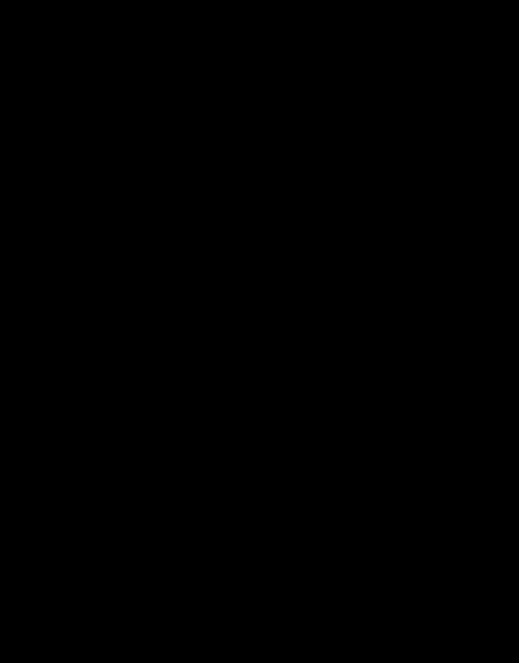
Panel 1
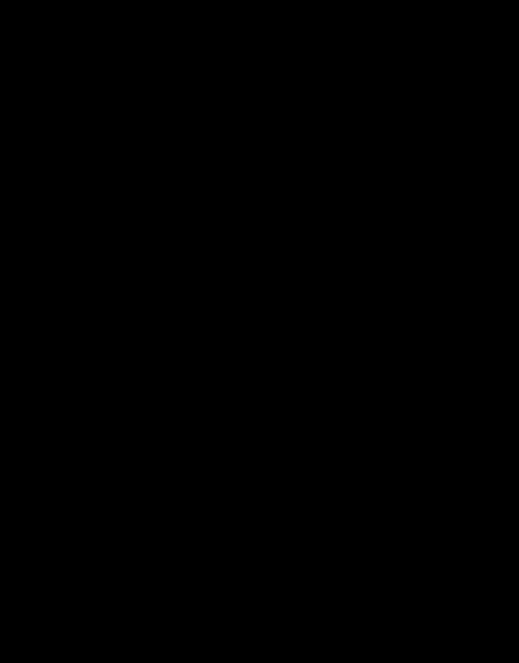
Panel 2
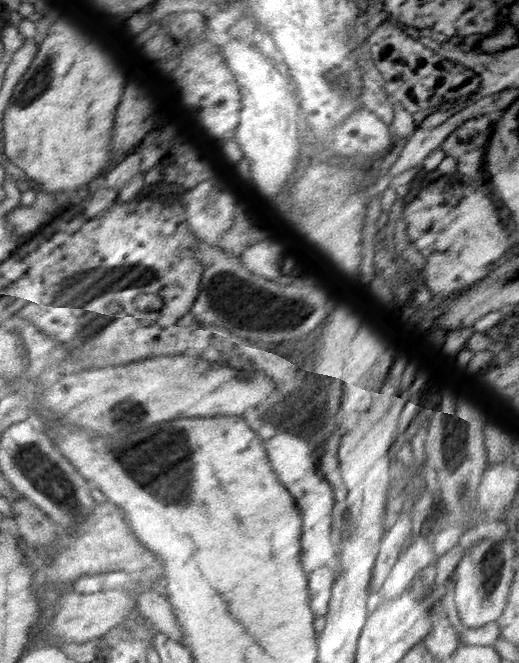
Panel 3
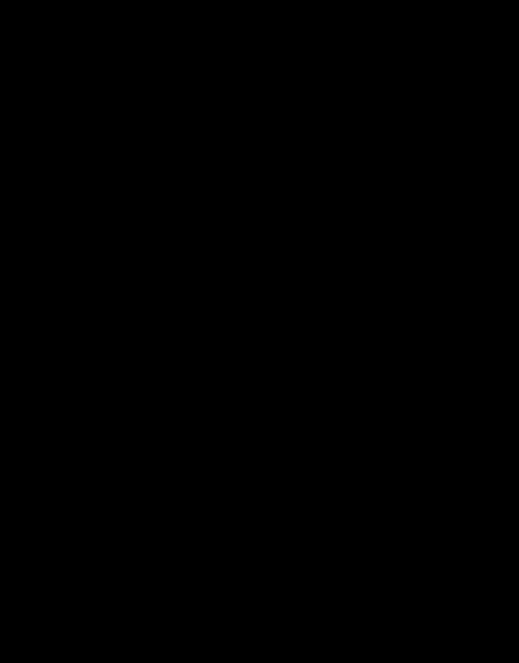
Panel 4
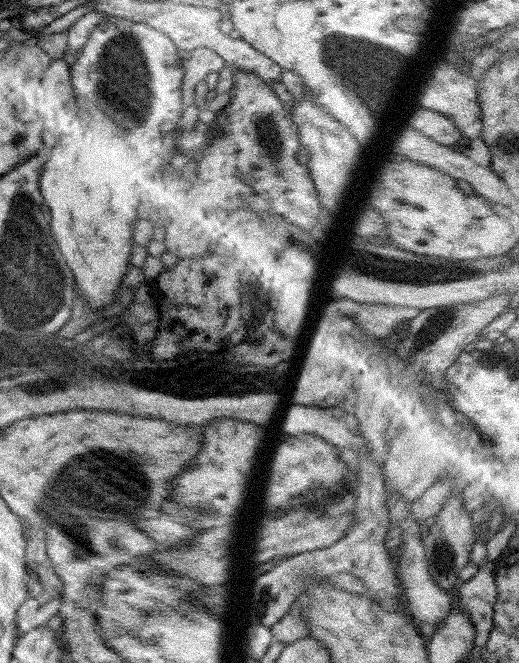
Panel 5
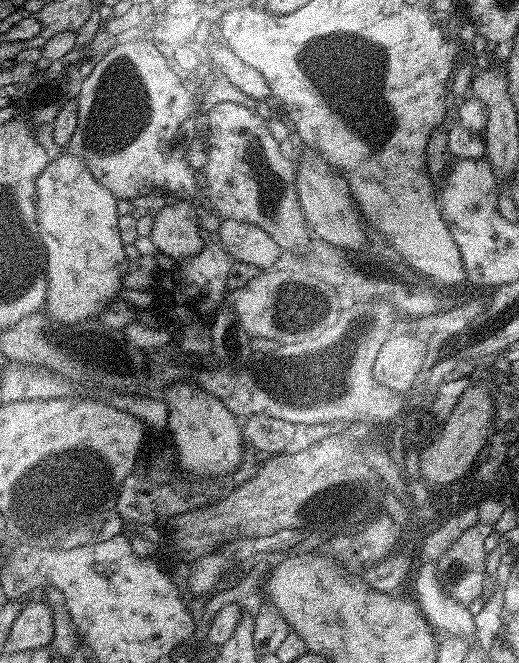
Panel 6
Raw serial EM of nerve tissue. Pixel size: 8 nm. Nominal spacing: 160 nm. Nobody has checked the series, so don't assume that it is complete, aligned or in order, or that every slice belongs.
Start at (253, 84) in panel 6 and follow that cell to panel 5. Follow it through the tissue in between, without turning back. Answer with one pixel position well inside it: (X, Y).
(189, 27)

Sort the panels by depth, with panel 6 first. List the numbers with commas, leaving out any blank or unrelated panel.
6, 5, 3

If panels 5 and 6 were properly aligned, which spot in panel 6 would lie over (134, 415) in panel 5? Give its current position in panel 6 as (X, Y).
(113, 397)

